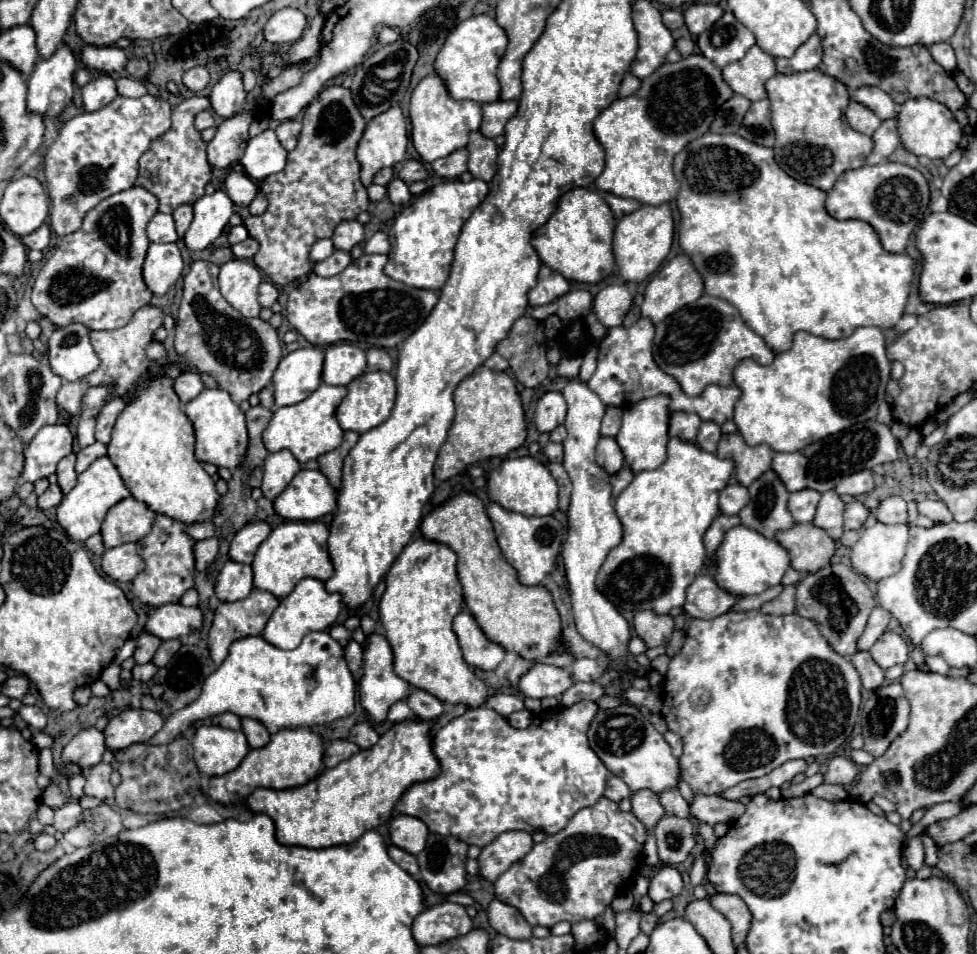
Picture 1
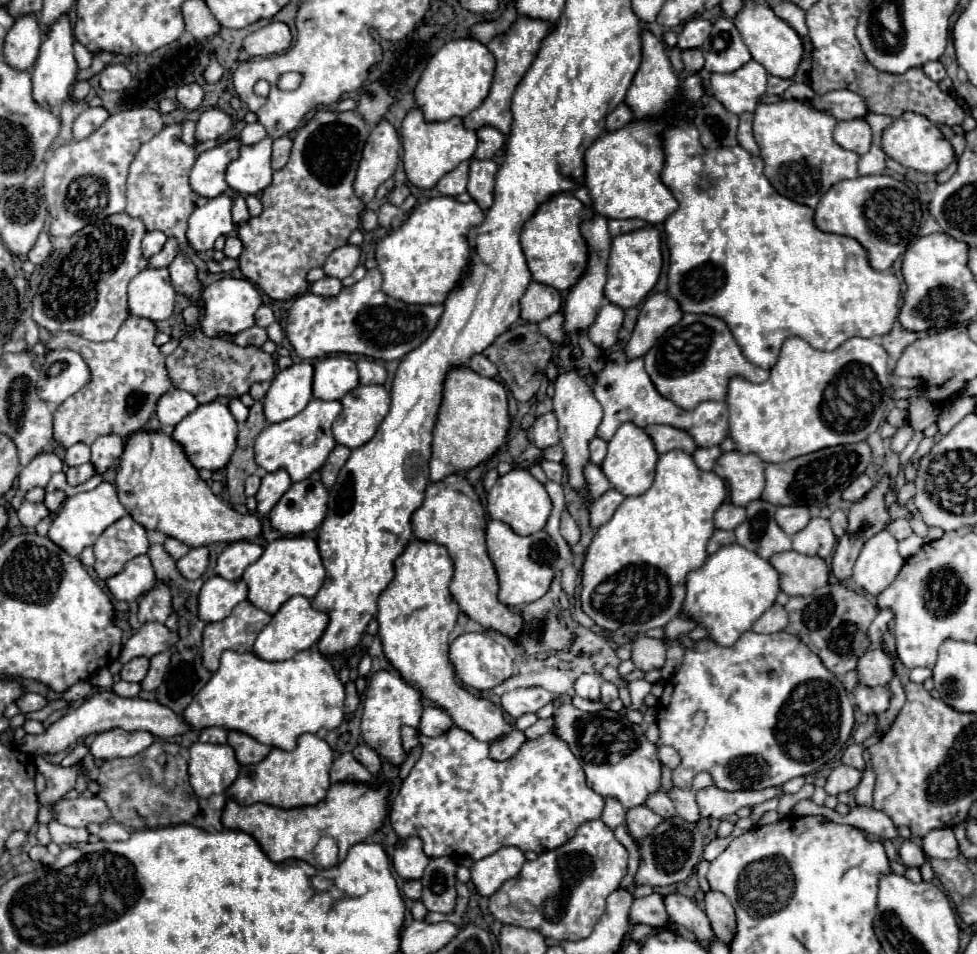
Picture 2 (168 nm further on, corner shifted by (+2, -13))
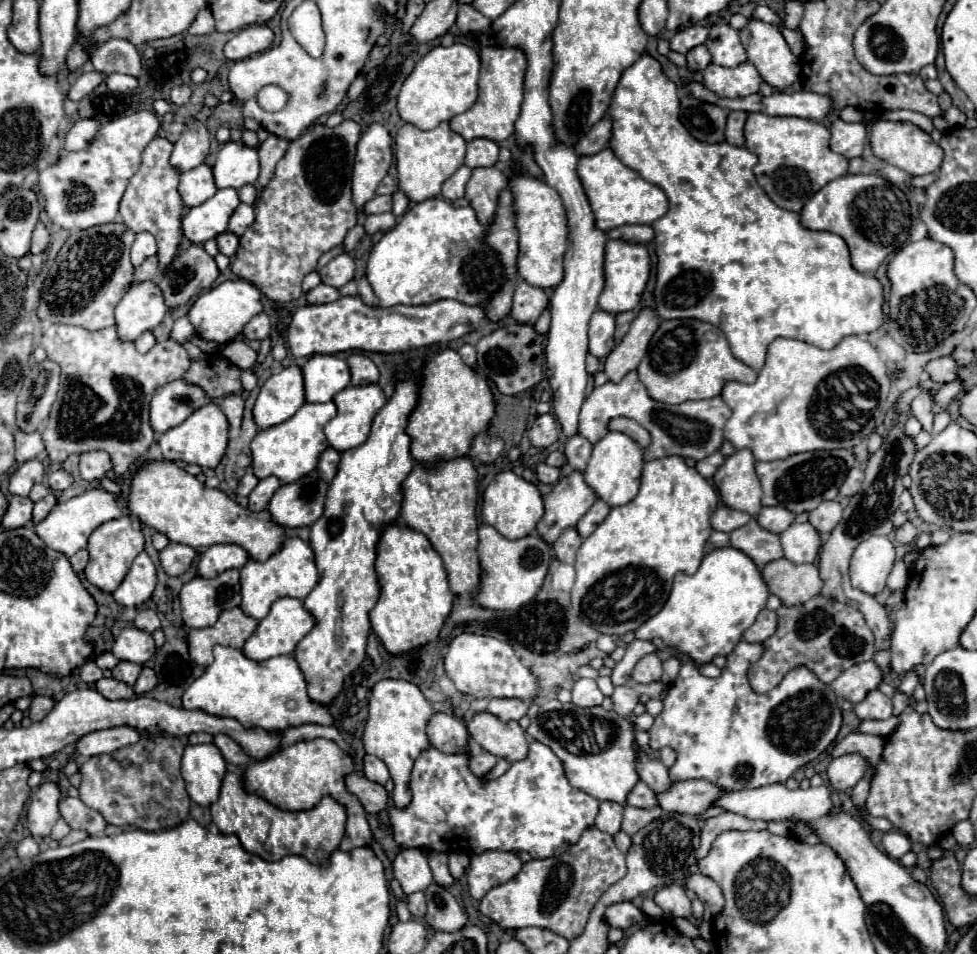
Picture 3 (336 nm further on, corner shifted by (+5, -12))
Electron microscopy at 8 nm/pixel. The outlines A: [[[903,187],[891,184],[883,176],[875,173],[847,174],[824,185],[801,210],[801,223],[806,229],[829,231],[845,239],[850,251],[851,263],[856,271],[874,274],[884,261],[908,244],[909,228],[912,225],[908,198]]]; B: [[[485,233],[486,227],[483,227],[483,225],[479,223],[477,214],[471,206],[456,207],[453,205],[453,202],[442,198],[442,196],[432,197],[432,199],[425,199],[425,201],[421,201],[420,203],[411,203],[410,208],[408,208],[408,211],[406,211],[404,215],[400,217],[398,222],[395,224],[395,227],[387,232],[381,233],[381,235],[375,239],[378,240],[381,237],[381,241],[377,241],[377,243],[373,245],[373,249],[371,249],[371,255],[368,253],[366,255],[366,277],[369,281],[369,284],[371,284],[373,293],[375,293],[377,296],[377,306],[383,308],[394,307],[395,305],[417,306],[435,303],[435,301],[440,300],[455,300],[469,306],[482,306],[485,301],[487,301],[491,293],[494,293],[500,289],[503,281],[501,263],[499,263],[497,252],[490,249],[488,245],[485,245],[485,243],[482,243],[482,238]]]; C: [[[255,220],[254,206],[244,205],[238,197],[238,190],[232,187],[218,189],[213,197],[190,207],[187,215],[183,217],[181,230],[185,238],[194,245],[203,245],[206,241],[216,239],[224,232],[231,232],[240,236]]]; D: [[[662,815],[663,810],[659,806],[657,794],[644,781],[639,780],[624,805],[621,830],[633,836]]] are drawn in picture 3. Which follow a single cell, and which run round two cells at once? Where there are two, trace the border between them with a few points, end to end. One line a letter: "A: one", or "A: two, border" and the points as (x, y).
A: one
B: one
C: two, border (240, 202), (228, 219), (228, 231)
D: two, border (625, 804), (641, 808), (659, 807)

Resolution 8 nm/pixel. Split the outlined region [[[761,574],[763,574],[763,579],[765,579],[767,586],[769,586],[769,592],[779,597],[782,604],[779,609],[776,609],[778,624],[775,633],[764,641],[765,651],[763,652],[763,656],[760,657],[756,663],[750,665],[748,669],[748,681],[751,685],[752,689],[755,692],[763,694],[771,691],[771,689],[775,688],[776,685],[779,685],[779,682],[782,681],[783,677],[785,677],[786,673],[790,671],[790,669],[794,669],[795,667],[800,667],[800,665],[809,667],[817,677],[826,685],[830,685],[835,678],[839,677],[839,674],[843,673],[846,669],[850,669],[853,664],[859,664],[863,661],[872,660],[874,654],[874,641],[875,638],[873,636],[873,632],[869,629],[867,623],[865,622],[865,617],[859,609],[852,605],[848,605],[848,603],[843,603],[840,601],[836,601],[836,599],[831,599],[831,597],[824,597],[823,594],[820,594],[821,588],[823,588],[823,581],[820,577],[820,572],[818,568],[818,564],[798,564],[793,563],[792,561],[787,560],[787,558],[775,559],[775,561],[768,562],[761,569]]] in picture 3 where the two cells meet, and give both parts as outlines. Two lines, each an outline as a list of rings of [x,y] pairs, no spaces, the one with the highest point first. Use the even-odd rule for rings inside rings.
[[[787,558],[775,559],[761,569],[769,592],[779,597],[782,605],[793,606],[820,594],[823,581],[818,564],[798,564]]]
[[[823,594],[814,595],[814,597],[811,597],[809,601],[804,601],[804,603],[800,603],[799,605],[793,605],[793,606],[785,606],[781,604],[781,607],[779,609],[776,609],[777,612],[777,618],[778,618],[778,624],[777,629],[775,630],[775,633],[769,637],[769,639],[766,639],[764,641],[765,644],[765,651],[763,652],[763,656],[760,657],[756,663],[753,663],[750,665],[750,668],[748,669],[748,681],[751,685],[752,689],[755,690],[755,692],[763,694],[771,691],[771,689],[775,688],[776,685],[779,685],[779,682],[782,681],[783,677],[785,677],[786,673],[790,671],[790,669],[794,669],[795,667],[800,667],[800,665],[809,667],[817,677],[823,683],[826,683],[826,685],[830,685],[833,681],[835,681],[835,678],[839,677],[839,674],[843,673],[846,669],[850,669],[853,664],[859,664],[863,661],[869,661],[872,660],[873,654],[874,654],[874,641],[875,638],[873,636],[873,632],[871,629],[869,629],[867,623],[865,622],[865,617],[859,609],[856,609],[856,607],[852,605],[848,605],[848,603],[843,603],[840,601],[836,601],[836,599],[831,599],[831,597],[824,597]]]

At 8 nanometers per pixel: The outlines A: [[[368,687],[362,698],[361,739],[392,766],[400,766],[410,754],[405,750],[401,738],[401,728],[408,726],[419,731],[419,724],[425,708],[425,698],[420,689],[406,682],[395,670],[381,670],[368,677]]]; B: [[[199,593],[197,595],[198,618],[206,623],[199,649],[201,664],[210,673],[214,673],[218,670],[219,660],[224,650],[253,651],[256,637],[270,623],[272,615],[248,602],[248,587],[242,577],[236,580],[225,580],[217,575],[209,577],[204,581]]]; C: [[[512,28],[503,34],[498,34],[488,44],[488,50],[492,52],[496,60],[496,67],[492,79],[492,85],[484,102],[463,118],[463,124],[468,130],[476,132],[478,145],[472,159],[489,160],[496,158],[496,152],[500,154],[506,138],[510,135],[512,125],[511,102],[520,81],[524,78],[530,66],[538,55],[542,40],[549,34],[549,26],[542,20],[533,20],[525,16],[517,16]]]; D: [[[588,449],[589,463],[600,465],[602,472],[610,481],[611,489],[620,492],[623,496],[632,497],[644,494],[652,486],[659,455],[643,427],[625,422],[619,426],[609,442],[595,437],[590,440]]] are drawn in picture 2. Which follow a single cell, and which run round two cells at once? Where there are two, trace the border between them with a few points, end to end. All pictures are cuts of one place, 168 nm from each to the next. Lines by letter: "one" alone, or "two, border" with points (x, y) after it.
A: one
B: two, border (246, 600), (240, 601), (226, 617), (218, 621), (206, 623)
C: two, border (476, 132), (483, 125), (491, 125), (506, 137)
D: two, border (607, 442), (605, 455), (598, 464)

